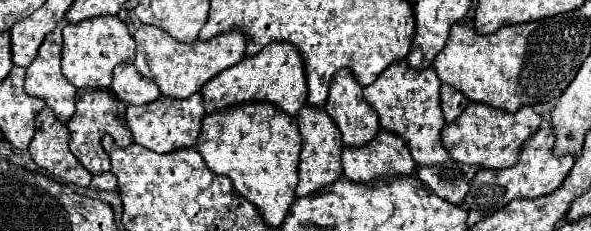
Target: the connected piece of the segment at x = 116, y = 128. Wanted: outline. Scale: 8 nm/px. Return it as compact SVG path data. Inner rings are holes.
M91 88L77 90L75 102L77 102L77 110L71 116L71 120L67 122L67 128L69 128L69 134L71 134L69 148L77 156L77 160L85 164L85 168L91 174L109 172L109 156L101 148L101 138L103 138L103 134L109 134L115 140L115 144L119 144L121 148L125 148L125 146L129 146L133 142L131 132L123 124L123 110L125 108L119 106L117 98L111 92L107 92L107 90L91 90Z

